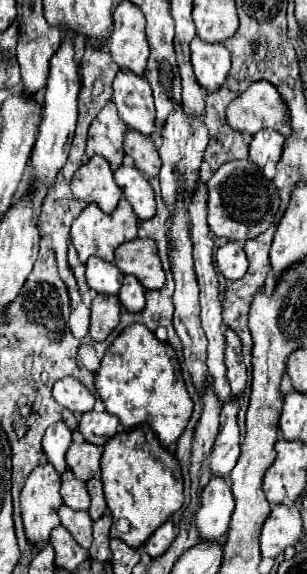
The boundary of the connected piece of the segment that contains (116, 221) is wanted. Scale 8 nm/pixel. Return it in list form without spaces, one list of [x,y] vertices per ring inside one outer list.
[[[122,198],[116,206],[116,210],[112,214],[106,214],[100,210],[100,206],[94,206],[94,204],[88,204],[82,214],[72,222],[72,230],[70,230],[70,238],[72,238],[72,244],[80,256],[82,262],[86,262],[90,256],[98,256],[106,262],[112,262],[114,260],[114,250],[128,242],[128,240],[134,240],[138,238],[138,216],[134,214],[134,210],[128,206],[128,202]]]

